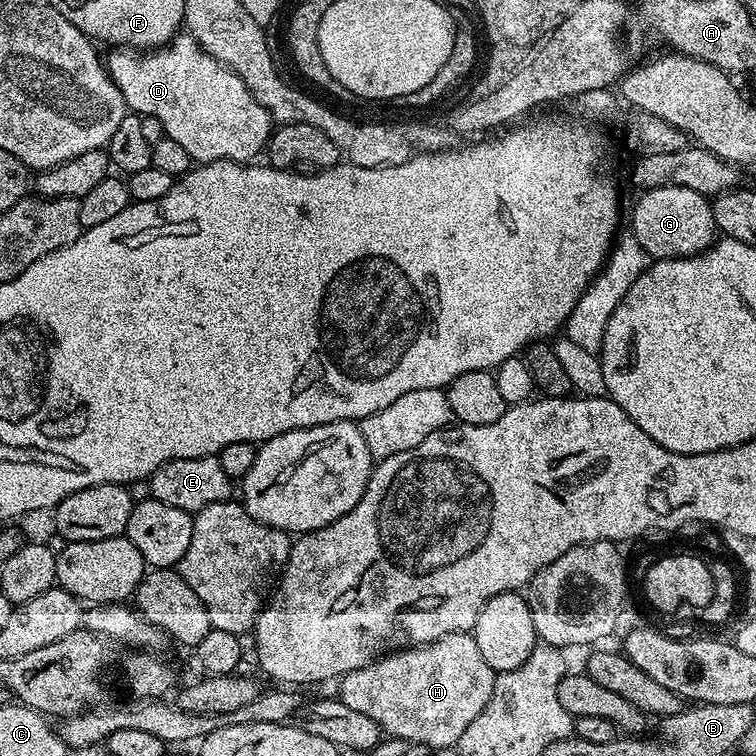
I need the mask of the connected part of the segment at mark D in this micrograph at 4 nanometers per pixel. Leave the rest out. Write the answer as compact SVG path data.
M178 34L176 35L168 44L164 47L155 50L112 50L109 56L106 56L106 67L110 78L118 86L118 90L122 94L125 105L133 113L139 114L140 116L153 116L158 118L158 122L162 122L164 127L164 135L174 138L174 142L179 142L179 144L184 147L186 154L190 154L190 158L193 162L199 162L200 164L209 164L215 160L238 160L241 162L252 162L257 159L256 156L265 151L266 145L268 143L268 137L272 135L274 131L274 121L272 115L263 108L254 98L254 94L250 92L246 84L243 82L242 78L222 63L221 61L216 61L213 57L209 56L204 52L202 46L189 34Z

